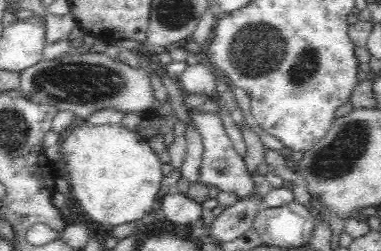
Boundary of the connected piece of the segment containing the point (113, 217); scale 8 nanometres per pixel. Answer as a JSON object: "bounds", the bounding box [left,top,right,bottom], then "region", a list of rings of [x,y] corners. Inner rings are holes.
{"bounds":[60,121,164,227],"region":[[[82,121],[70,128],[60,138],[60,162],[64,162],[64,168],[68,170],[66,178],[70,182],[70,194],[80,202],[86,217],[91,222],[114,227],[135,223],[148,216],[164,178],[161,160],[149,142],[122,124],[93,126]]]}

